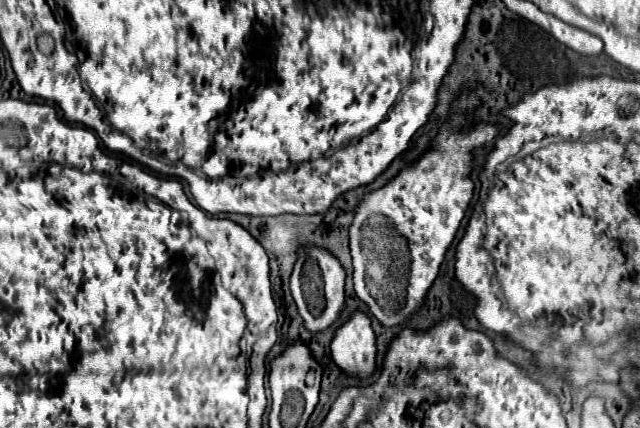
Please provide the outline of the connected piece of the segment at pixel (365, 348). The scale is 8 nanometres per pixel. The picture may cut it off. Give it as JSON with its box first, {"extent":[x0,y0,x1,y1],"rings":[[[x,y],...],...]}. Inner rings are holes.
{"extent":[330,310,376,378],"rings":[[[354,310],[350,318],[340,324],[330,342],[332,360],[348,374],[368,378],[376,366],[376,344],[370,316]]]}

